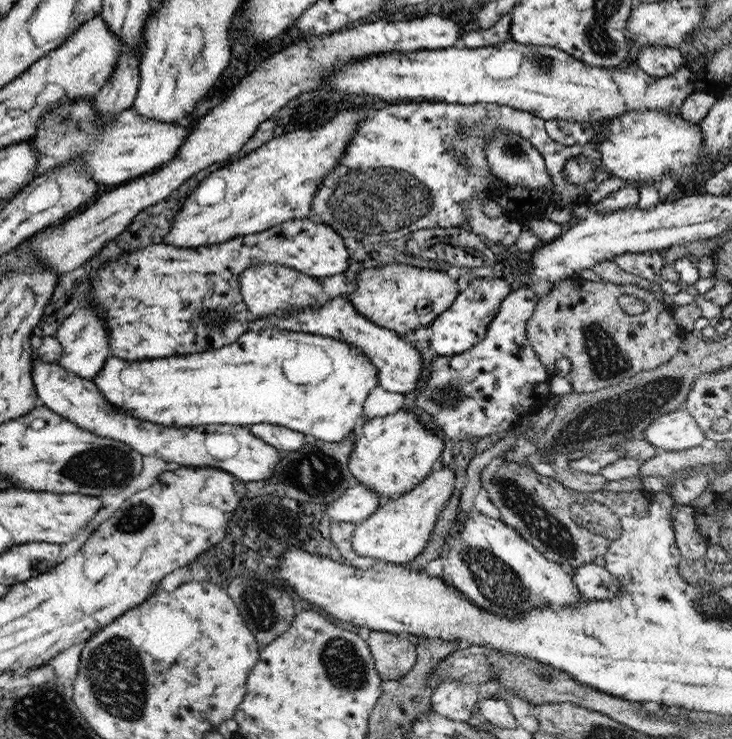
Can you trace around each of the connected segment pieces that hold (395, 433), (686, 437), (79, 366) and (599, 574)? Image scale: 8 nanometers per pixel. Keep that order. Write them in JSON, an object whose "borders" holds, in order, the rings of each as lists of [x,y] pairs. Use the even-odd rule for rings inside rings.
{"borders":[[[[396,410],[388,416],[368,420],[358,433],[348,468],[358,484],[376,491],[384,502],[414,490],[432,474],[434,461],[442,454],[444,442],[430,431],[418,416],[408,410]]],[[[683,407],[658,416],[641,438],[659,451],[682,452],[700,446],[706,440],[706,435]]],[[[90,305],[79,307],[58,327],[55,337],[60,341],[63,355],[57,360],[62,368],[88,380],[100,372],[106,359],[111,356],[107,324],[100,313]]],[[[590,563],[572,568],[570,574],[584,598],[613,598],[621,594],[617,578],[606,567]]]]}

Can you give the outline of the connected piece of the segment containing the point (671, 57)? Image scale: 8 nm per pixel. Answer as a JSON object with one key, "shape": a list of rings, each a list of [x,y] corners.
{"shape":[[[643,46],[637,55],[635,65],[646,75],[666,77],[674,75],[684,61],[683,54],[669,46]]]}

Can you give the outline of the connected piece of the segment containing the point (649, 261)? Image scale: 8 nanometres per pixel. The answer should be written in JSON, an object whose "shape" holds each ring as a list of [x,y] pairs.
{"shape":[[[664,251],[626,253],[616,260],[626,272],[636,272],[638,276],[643,276],[646,280],[658,284],[666,294],[678,294],[684,289],[681,284],[676,285],[660,275],[660,270],[666,264]]]}

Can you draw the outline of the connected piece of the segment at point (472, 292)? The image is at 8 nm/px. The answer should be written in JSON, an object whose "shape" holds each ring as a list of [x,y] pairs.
{"shape":[[[501,278],[487,280],[476,279],[467,287],[462,287],[448,310],[440,313],[432,322],[432,336],[429,339],[432,348],[440,356],[452,356],[466,352],[478,344],[487,333],[487,328],[496,316],[502,301],[514,290],[511,280]]]}

